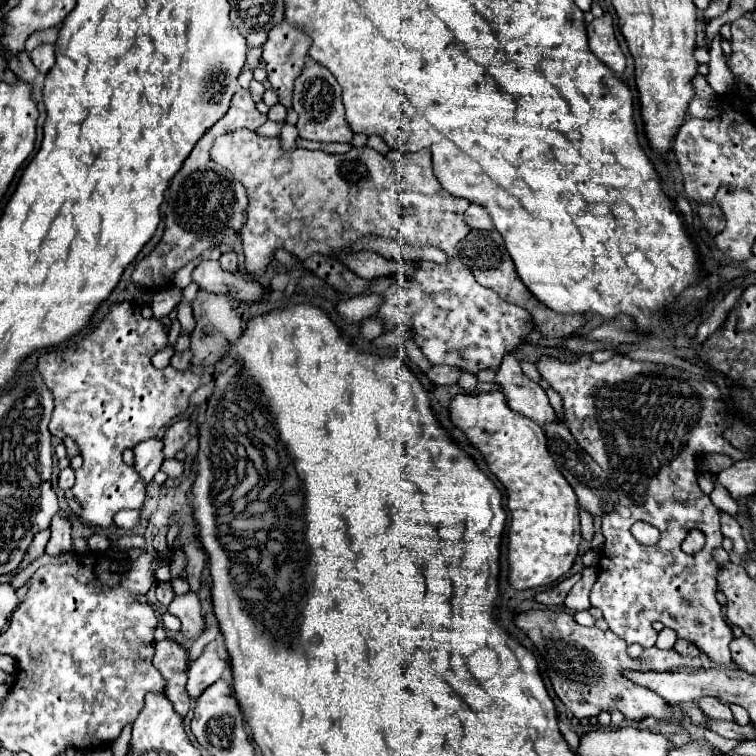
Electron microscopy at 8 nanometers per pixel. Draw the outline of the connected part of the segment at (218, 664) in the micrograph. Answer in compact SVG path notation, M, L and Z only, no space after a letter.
M209 643L201 657L191 665L189 669L189 681L187 681L187 691L191 697L199 697L209 685L221 679L223 671L227 669L225 661L219 655L217 643Z

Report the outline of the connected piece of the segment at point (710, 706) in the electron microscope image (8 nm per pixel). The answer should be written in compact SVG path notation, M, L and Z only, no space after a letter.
M705 697L699 701L701 709L705 711L705 715L709 715L711 719L723 719L723 721L733 721L733 713L731 709L721 703L719 699L713 699L713 697Z

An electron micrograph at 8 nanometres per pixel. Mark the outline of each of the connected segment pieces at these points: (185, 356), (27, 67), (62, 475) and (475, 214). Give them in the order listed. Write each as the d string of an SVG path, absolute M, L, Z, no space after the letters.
M191 351L185 353L175 353L171 357L171 367L179 369L179 371L187 371L189 369L189 361L191 361Z
M21 51L21 53L17 53L17 55L7 55L9 59L9 69L19 77L19 79L23 79L23 81L27 81L27 83L31 83L33 79L35 79L35 75L37 75L37 69L33 67L33 61L31 61L31 57L25 53L25 51Z
M67 467L67 469L61 469L61 471L59 471L59 489L67 491L67 489L71 489L71 487L73 487L73 483L75 483L73 469L71 469L71 467Z
M473 203L465 211L465 221L471 229L493 229L491 217L485 213L485 209L479 205L473 205Z

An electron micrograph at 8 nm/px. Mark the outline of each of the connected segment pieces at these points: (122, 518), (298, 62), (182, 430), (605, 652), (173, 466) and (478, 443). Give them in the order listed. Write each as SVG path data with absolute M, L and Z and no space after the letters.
M141 509L135 511L119 511L115 515L115 525L121 529L135 529L141 521Z
M283 19L277 27L269 31L267 41L263 43L263 59L267 61L267 81L279 97L279 103L285 109L291 109L291 91L293 79L301 73L311 37L299 27Z
M181 419L181 421L173 423L167 429L167 433L163 437L163 455L165 457L175 457L175 453L181 451L187 445L187 441L191 439L187 427L189 427L189 421L187 419Z
M531 609L515 617L515 625L529 635L529 639L539 649L541 657L547 663L547 675L557 697L573 711L573 715L597 717L603 711L621 711L629 721L641 721L645 717L653 719L671 719L673 707L665 699L657 697L655 691L635 685L623 677L623 671L675 671L681 665L693 667L699 657L681 655L675 649L661 651L659 647L645 649L641 659L631 659L625 651L625 641L613 635L613 631L601 631L599 627L579 625L567 611L549 611L549 609Z
M166 458L161 466L161 471L163 471L168 477L177 478L183 472L181 464L182 462L177 461L176 458Z
M501 391L455 395L449 413L453 425L485 455L489 471L507 489L511 515L509 583L515 589L551 585L573 567L581 543L581 527L577 495L549 455L545 429L525 419L525 415L517 415L505 403Z

